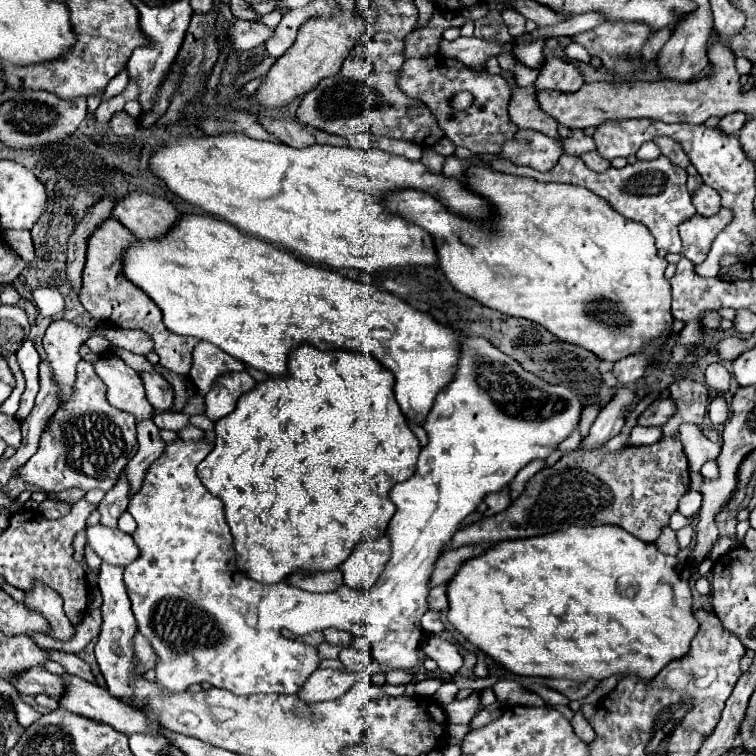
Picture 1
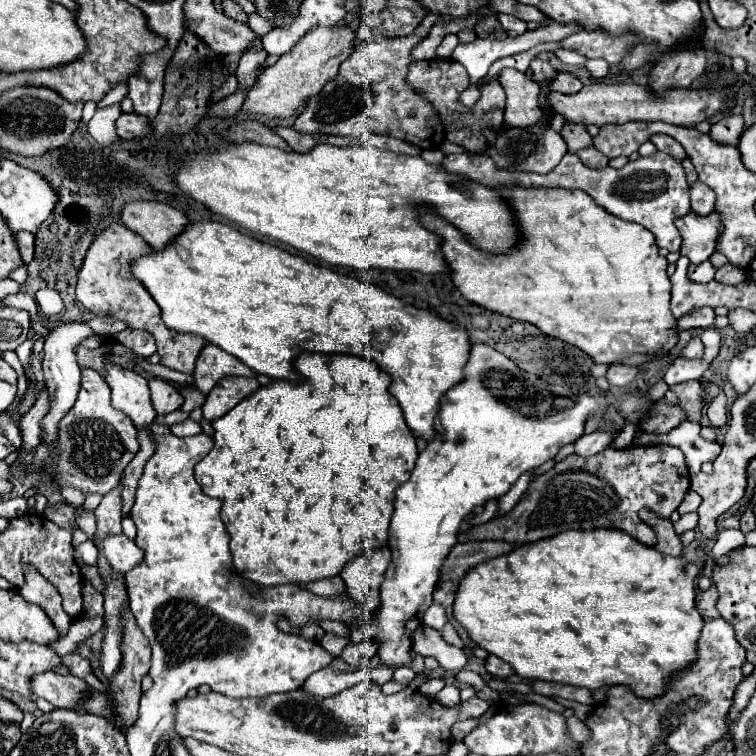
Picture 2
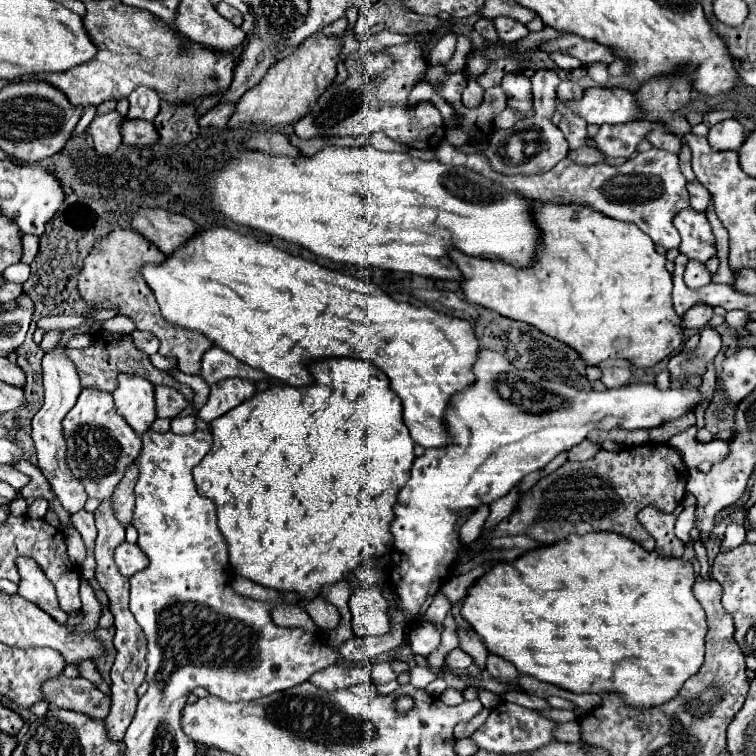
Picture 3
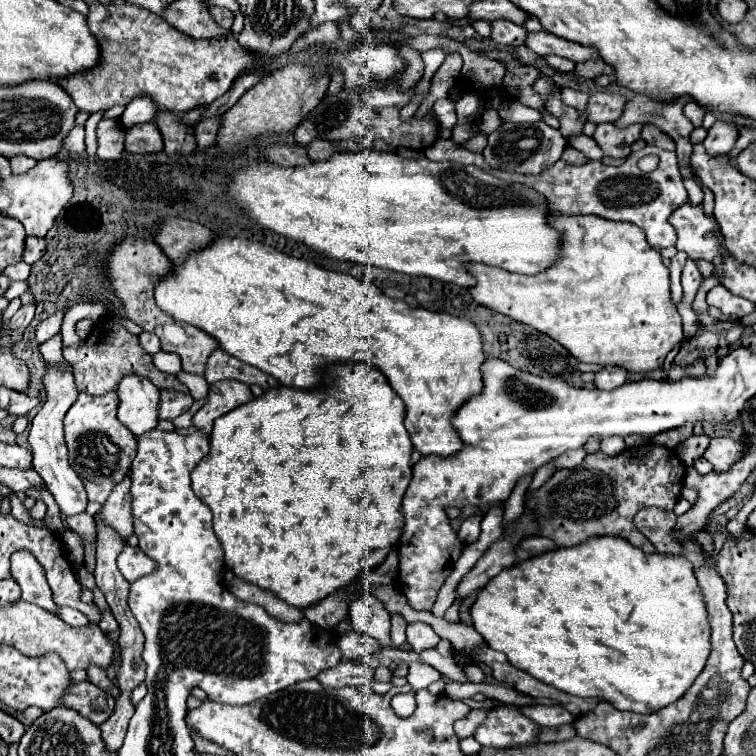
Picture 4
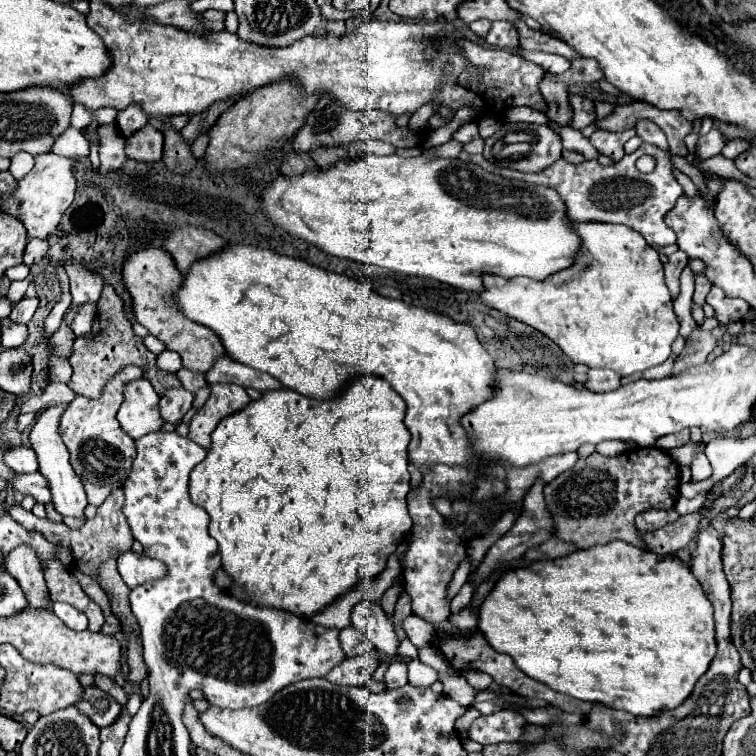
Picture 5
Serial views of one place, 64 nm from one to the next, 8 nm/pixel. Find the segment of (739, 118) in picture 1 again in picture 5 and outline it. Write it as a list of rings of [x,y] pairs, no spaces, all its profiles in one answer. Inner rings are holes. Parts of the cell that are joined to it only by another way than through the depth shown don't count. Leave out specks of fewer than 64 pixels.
[[[712,128],[706,136],[698,138],[698,142],[696,142],[696,156],[700,160],[706,160],[706,158],[712,158],[712,156],[720,154],[722,148],[724,148],[724,138],[722,138],[722,134],[716,128]]]

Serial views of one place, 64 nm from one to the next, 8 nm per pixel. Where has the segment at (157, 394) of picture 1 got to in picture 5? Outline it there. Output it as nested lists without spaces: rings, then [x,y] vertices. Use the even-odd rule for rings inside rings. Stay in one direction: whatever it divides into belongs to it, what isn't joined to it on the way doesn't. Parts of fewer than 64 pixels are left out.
[[[170,388],[162,398],[160,398],[160,414],[166,422],[178,424],[182,416],[192,408],[194,394],[186,388]]]

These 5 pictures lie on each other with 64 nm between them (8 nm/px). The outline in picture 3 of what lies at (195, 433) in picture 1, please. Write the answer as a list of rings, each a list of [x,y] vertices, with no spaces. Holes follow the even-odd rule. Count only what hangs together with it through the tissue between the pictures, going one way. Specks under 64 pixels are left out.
[[[178,416],[178,418],[172,418],[172,432],[174,434],[192,434],[196,430],[194,426],[194,416]]]

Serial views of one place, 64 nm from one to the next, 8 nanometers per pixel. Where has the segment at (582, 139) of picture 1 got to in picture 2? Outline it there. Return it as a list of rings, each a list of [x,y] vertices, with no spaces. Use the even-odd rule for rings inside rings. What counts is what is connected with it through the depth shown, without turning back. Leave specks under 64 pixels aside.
[[[566,122],[562,128],[562,136],[568,144],[568,152],[576,154],[582,148],[592,146],[592,136],[586,132],[584,124],[574,124],[574,122]]]

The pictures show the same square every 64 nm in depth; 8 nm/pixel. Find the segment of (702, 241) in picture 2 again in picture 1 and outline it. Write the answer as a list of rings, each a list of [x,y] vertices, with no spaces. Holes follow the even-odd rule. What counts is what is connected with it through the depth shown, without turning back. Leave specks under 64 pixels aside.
[[[722,208],[710,218],[694,214],[684,224],[680,224],[680,238],[682,238],[682,256],[688,258],[692,264],[702,264],[702,260],[708,256],[710,246],[716,238],[716,234],[730,222],[730,212]]]

